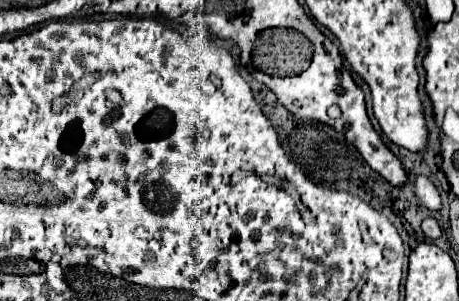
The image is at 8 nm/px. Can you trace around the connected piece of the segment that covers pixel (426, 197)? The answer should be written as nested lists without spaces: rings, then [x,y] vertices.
[[[416,175],[414,177],[414,195],[430,211],[438,211],[440,205],[442,205],[440,195],[438,195],[438,189],[434,187],[434,183],[426,175]]]

